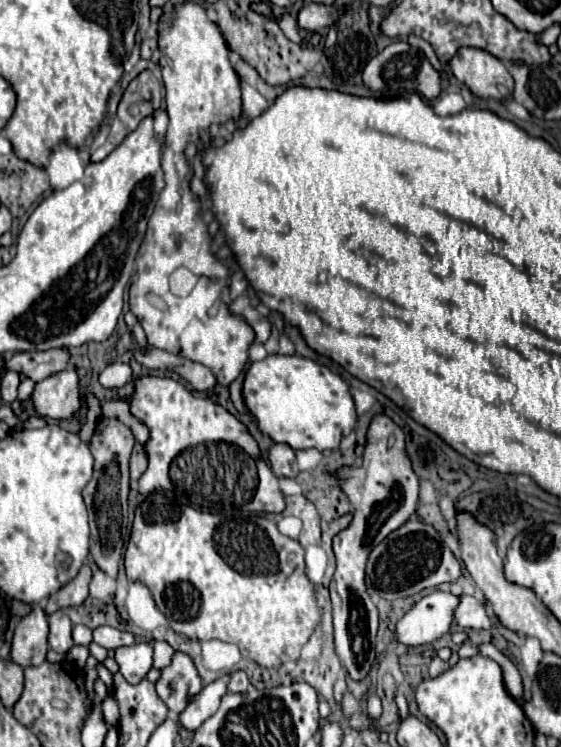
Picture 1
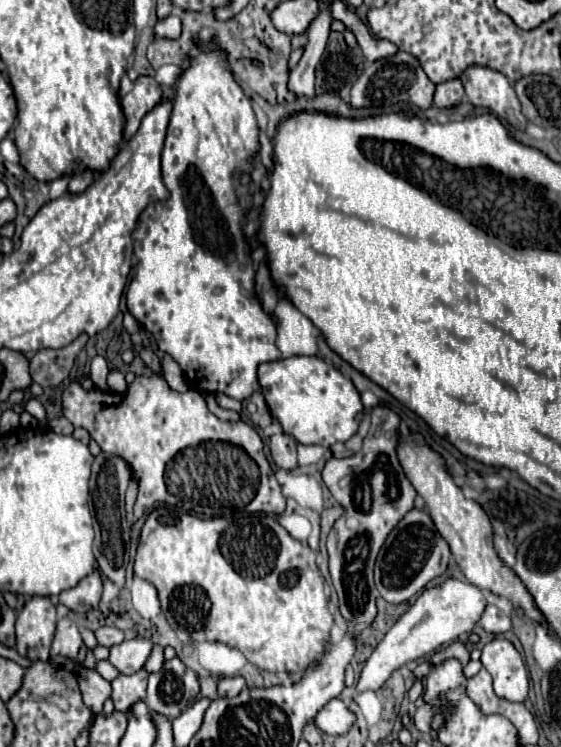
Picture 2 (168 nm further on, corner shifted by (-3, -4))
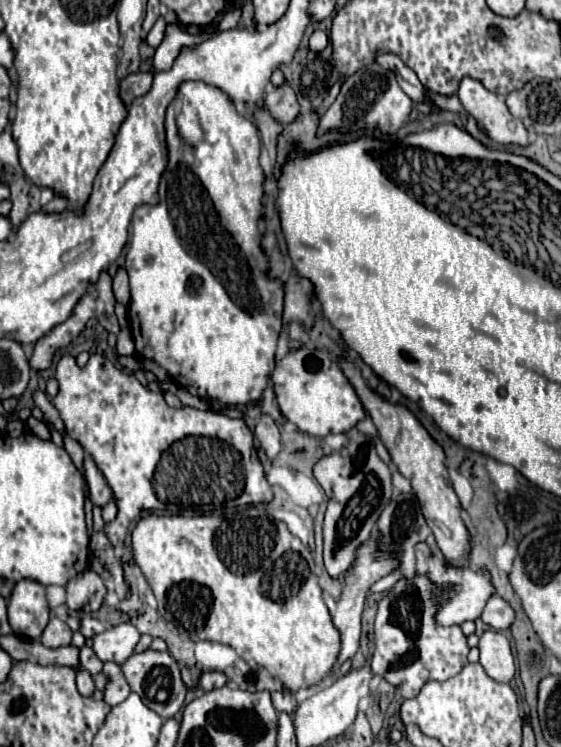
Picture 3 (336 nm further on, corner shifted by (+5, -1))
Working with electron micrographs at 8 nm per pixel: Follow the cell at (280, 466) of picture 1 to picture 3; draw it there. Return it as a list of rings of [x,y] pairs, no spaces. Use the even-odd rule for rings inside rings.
[[[269,414],[259,416],[257,426],[255,426],[255,436],[257,436],[261,448],[265,450],[267,458],[273,460],[281,450],[281,442],[279,442],[279,428],[275,426],[275,422]]]

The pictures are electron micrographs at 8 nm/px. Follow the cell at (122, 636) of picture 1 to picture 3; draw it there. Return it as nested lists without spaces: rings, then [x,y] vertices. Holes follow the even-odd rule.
[[[83,616],[83,618],[81,618],[81,628],[79,628],[79,632],[81,632],[85,638],[93,638],[95,634],[99,634],[99,632],[103,632],[103,630],[105,630],[105,624],[99,622],[97,618],[91,618],[91,616]]]

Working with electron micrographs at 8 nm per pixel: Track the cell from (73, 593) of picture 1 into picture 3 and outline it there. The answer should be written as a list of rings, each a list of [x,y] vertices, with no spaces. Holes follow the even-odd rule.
[[[85,570],[67,584],[67,606],[81,614],[93,614],[105,602],[105,594],[107,588],[101,576],[93,570]]]

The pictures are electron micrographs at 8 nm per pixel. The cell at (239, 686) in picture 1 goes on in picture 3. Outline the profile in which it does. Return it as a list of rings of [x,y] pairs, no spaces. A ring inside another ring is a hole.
[[[203,672],[201,680],[199,680],[203,690],[213,690],[213,688],[221,688],[227,684],[227,676],[223,672]]]

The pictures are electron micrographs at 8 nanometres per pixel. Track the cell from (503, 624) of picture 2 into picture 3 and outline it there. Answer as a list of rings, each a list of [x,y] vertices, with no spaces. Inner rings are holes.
[[[495,594],[489,598],[489,602],[481,614],[481,620],[495,630],[507,630],[513,624],[515,614],[513,614],[511,606],[501,596]]]

